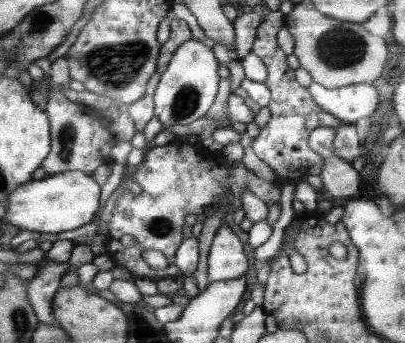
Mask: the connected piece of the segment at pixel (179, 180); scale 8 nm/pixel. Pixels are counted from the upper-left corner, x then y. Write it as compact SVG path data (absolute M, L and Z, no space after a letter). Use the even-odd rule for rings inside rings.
M171 144L152 148L144 156L138 167L129 169L125 180L133 177L142 188L141 194L134 195L130 190L123 190L110 219L108 238L113 247L107 252L113 260L114 266L122 266L137 278L163 278L168 276L180 277L177 266L173 266L176 248L182 242L182 226L188 214L200 214L206 207L216 204L226 204L226 186L235 198L242 200L245 186L263 202L273 201L280 204L280 186L276 180L268 181L257 177L245 168L238 160L202 160L198 152L186 152L186 144ZM122 236L134 236L136 245L125 247L117 245ZM160 250L168 259L168 266L164 270L154 270L142 259L142 251Z

